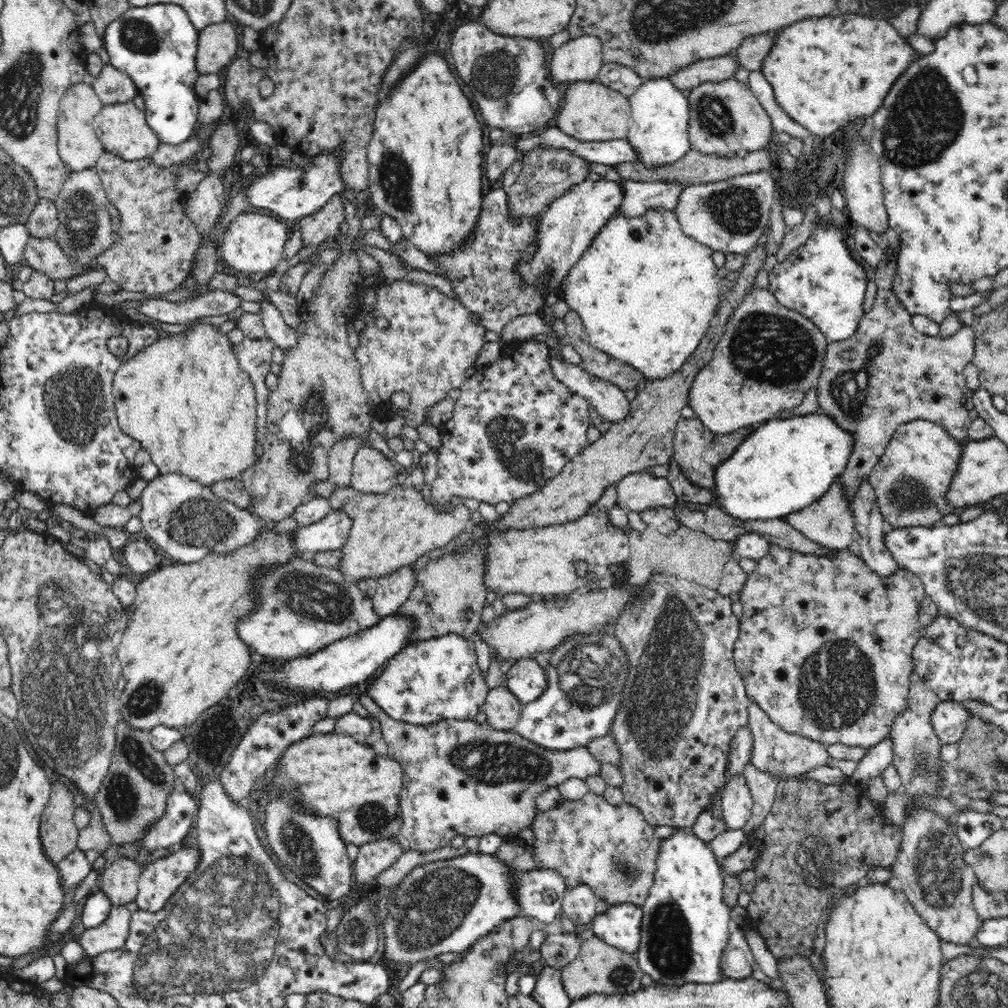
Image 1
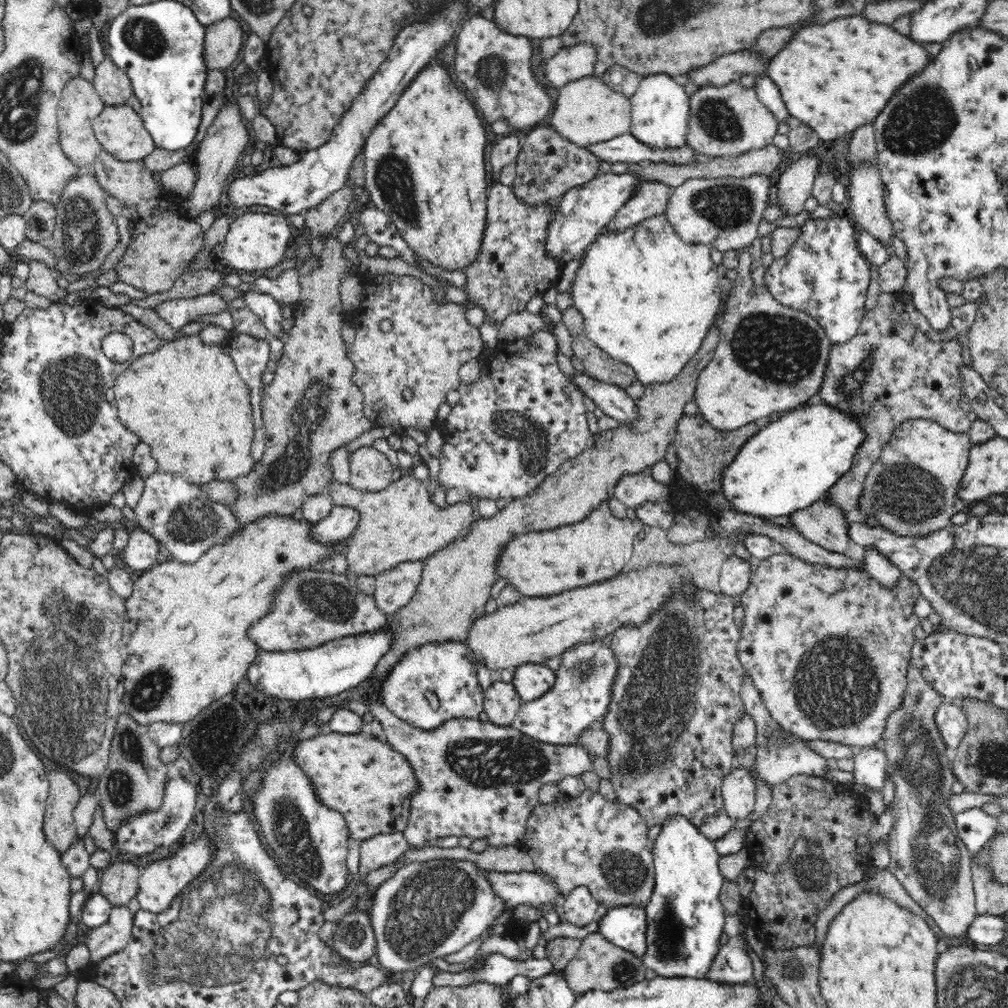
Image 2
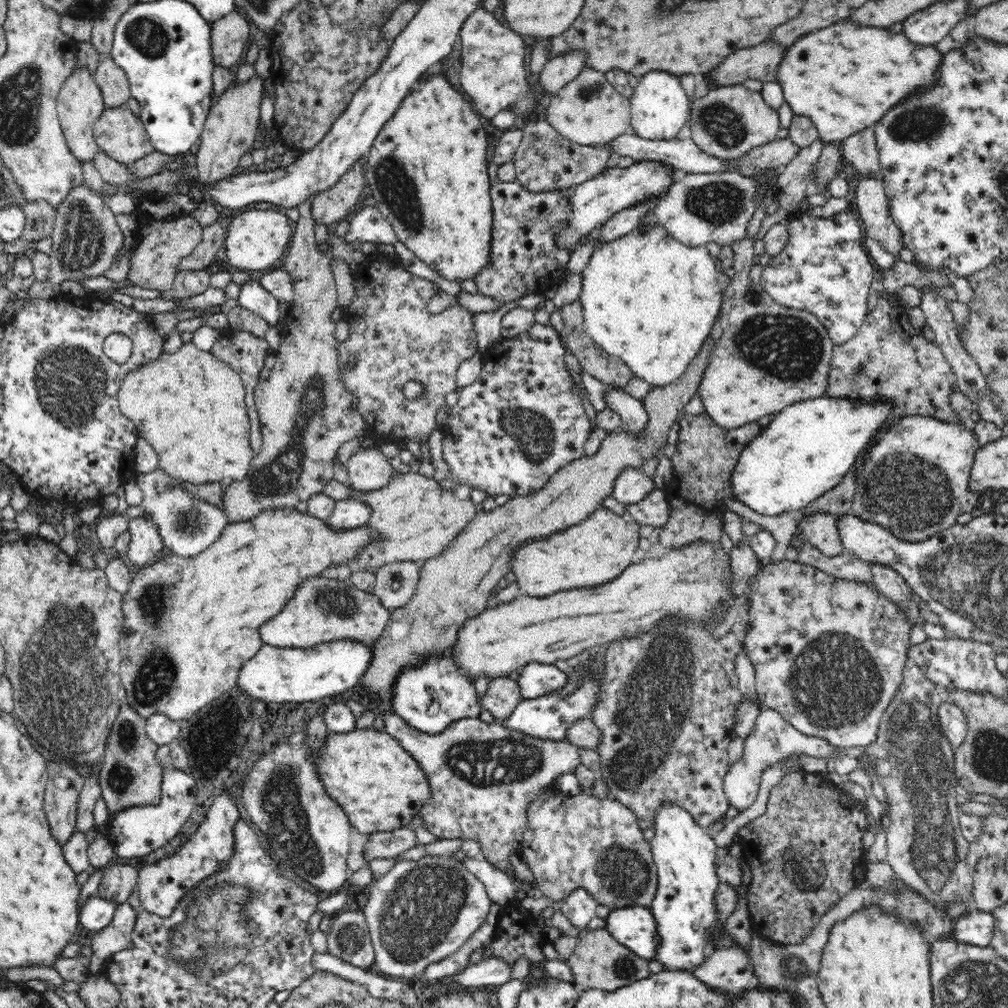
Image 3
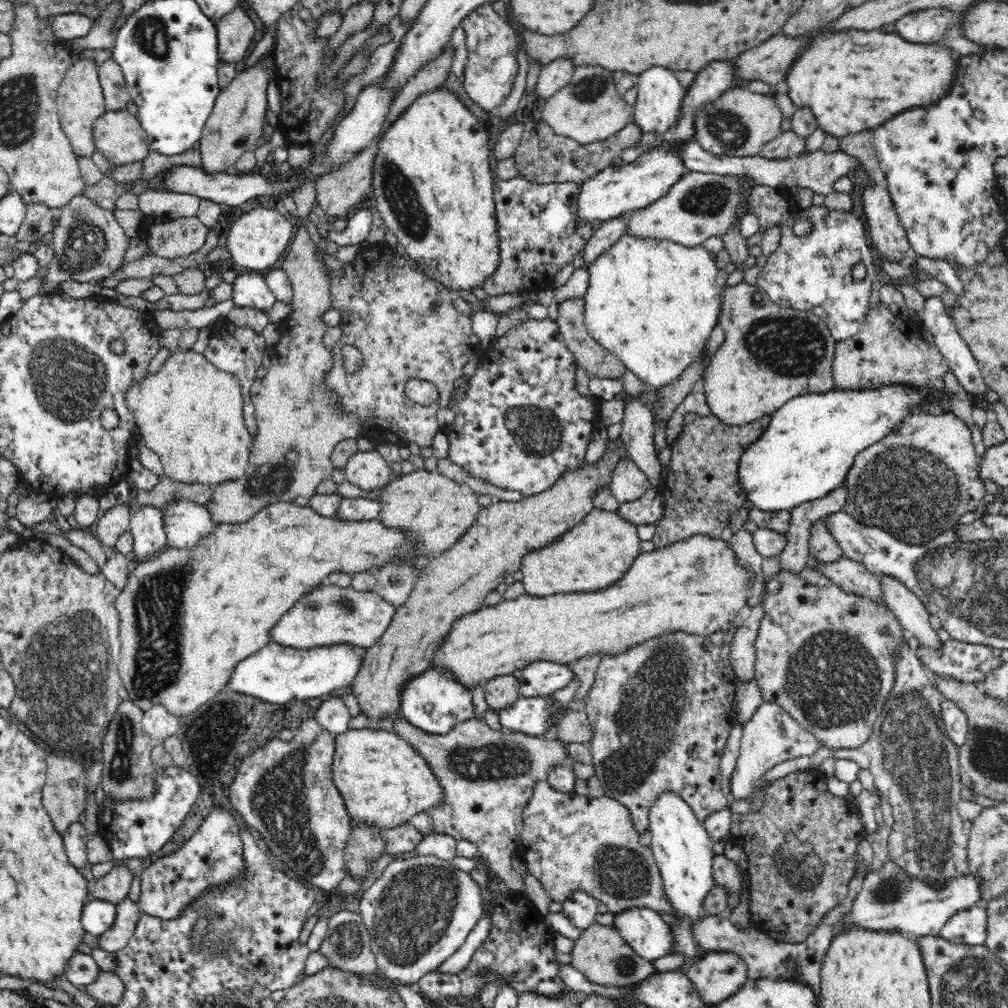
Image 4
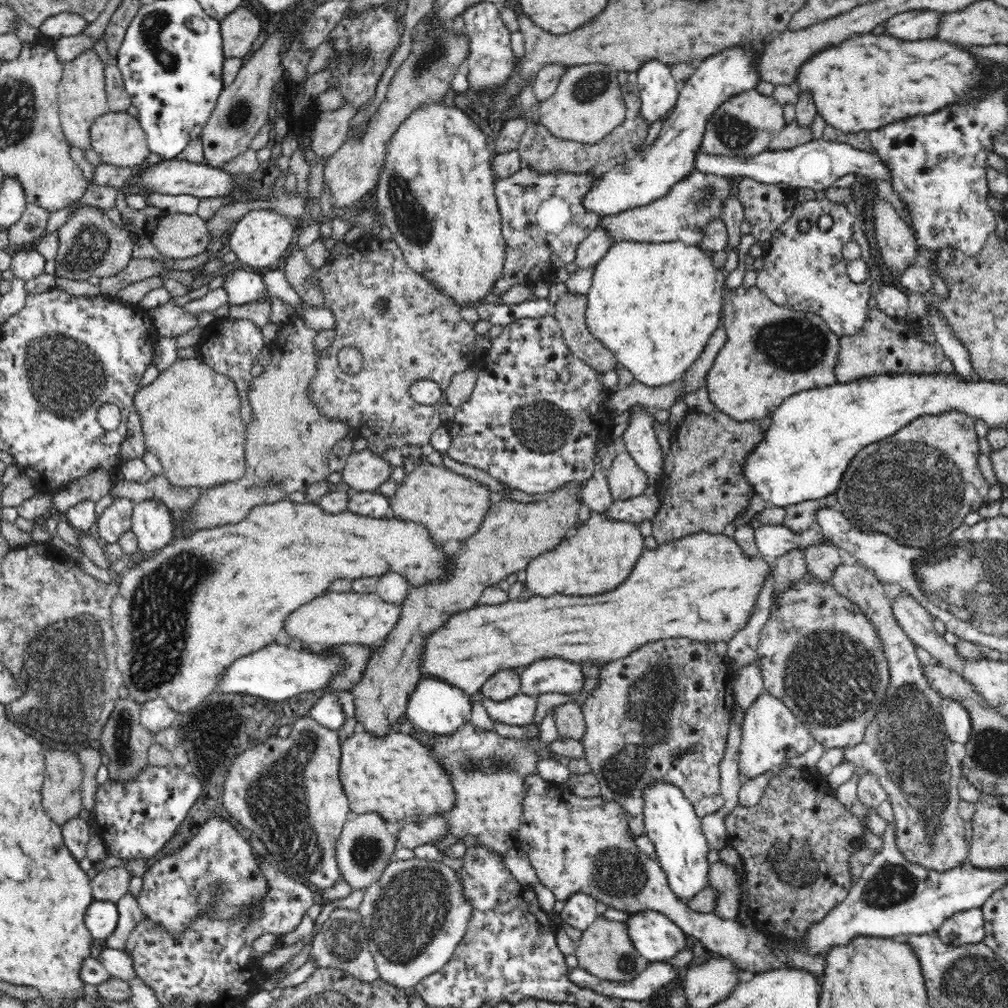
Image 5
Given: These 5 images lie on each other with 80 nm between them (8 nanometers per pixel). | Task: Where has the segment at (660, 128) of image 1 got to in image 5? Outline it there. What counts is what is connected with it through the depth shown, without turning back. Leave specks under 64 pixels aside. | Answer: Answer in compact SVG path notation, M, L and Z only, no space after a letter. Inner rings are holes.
M654 60L646 62L636 74L640 91L639 116L648 124L657 120L664 122L672 114L679 97L670 66Z

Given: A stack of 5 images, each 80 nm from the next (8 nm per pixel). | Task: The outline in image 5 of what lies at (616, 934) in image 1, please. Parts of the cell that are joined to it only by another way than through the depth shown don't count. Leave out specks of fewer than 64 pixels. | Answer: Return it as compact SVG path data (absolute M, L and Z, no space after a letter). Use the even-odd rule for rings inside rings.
M638 910L624 921L635 950L649 963L664 962L686 949L686 935L655 910Z

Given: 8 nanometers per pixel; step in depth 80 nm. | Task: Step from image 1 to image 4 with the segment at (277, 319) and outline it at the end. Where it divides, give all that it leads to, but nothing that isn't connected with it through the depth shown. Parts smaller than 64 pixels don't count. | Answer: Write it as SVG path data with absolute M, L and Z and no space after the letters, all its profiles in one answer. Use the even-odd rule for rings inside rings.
M241 274L233 283L235 306L258 309L269 316L276 301L277 298L264 282L262 275Z

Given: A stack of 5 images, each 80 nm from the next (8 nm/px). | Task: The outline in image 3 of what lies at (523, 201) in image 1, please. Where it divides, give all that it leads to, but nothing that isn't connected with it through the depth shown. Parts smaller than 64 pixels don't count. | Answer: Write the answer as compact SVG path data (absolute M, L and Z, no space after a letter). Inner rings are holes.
M548 121L534 122L524 128L524 137L514 155L516 182L530 193L571 190L592 180L606 169L610 151L604 146L582 146L563 137Z

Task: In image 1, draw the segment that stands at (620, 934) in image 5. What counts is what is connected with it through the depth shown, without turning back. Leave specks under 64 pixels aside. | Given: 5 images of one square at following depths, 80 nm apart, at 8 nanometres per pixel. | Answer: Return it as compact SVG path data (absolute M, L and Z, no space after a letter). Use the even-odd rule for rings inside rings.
M589 934L580 940L578 957L561 969L562 985L570 1002L589 994L629 995L638 992L642 970L639 968L637 958L632 953L613 948L596 936Z

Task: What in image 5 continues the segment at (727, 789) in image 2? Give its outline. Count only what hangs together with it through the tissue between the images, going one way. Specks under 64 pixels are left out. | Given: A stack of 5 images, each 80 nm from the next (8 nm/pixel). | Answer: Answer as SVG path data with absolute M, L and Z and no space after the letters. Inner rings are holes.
M763 693L745 712L738 759L740 784L744 785L756 776L784 764L786 760L804 754L812 746L811 739L810 731L784 703L772 697L772 694Z

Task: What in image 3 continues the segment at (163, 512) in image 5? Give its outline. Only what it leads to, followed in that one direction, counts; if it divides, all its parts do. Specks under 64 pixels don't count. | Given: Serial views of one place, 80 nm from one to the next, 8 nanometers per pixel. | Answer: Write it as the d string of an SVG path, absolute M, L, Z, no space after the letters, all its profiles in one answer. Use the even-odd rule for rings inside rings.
M129 519L129 543L126 556L137 569L147 567L163 548L158 529L148 519Z

